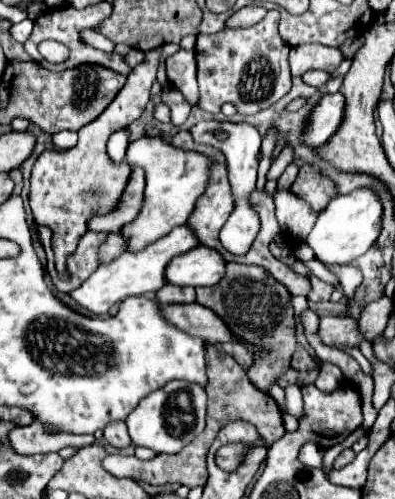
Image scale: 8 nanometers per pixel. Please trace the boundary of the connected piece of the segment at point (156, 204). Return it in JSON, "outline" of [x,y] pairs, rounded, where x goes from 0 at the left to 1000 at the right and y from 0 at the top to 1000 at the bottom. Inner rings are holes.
{"outline":[[[372,269],[342,285],[327,285],[316,321],[327,333],[357,333],[367,341],[367,401],[357,425],[337,445],[306,457],[306,473],[322,489],[316,505],[352,505],[397,477],[423,473],[443,453],[463,453],[473,445],[504,389],[514,389],[524,369],[529,325],[499,305],[448,301],[423,281],[382,277]]]}

